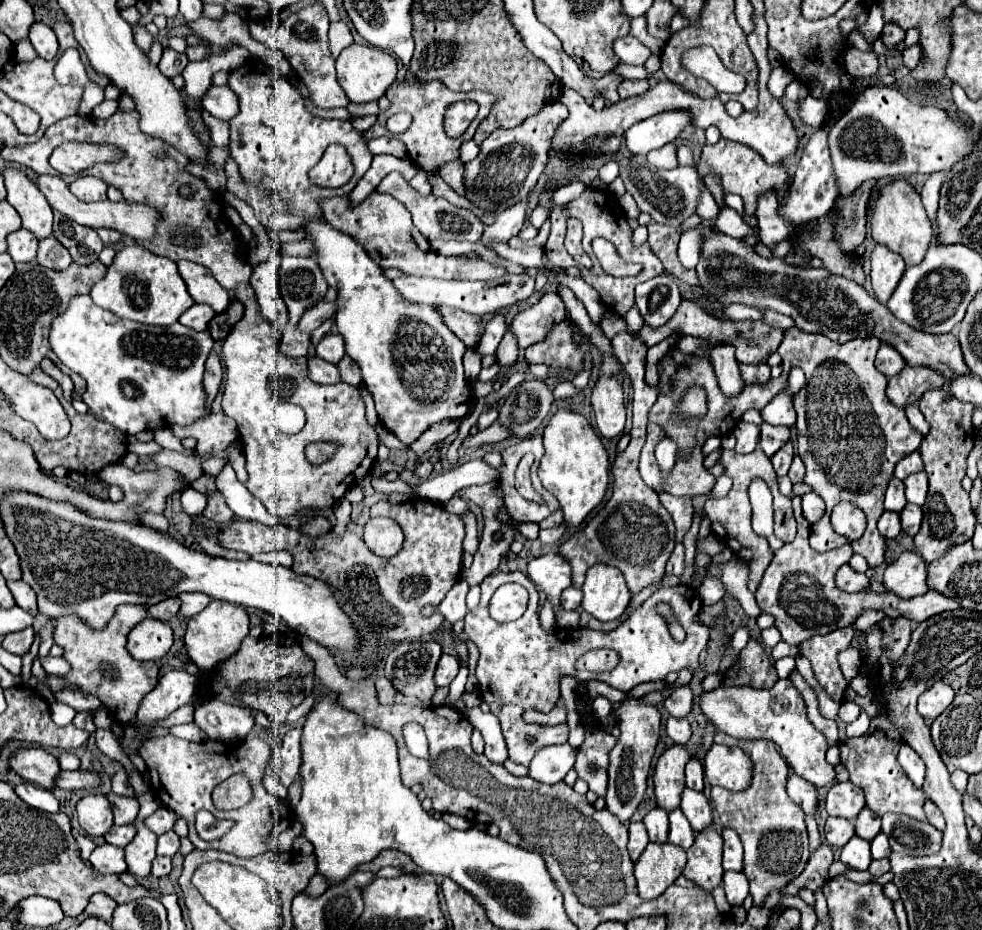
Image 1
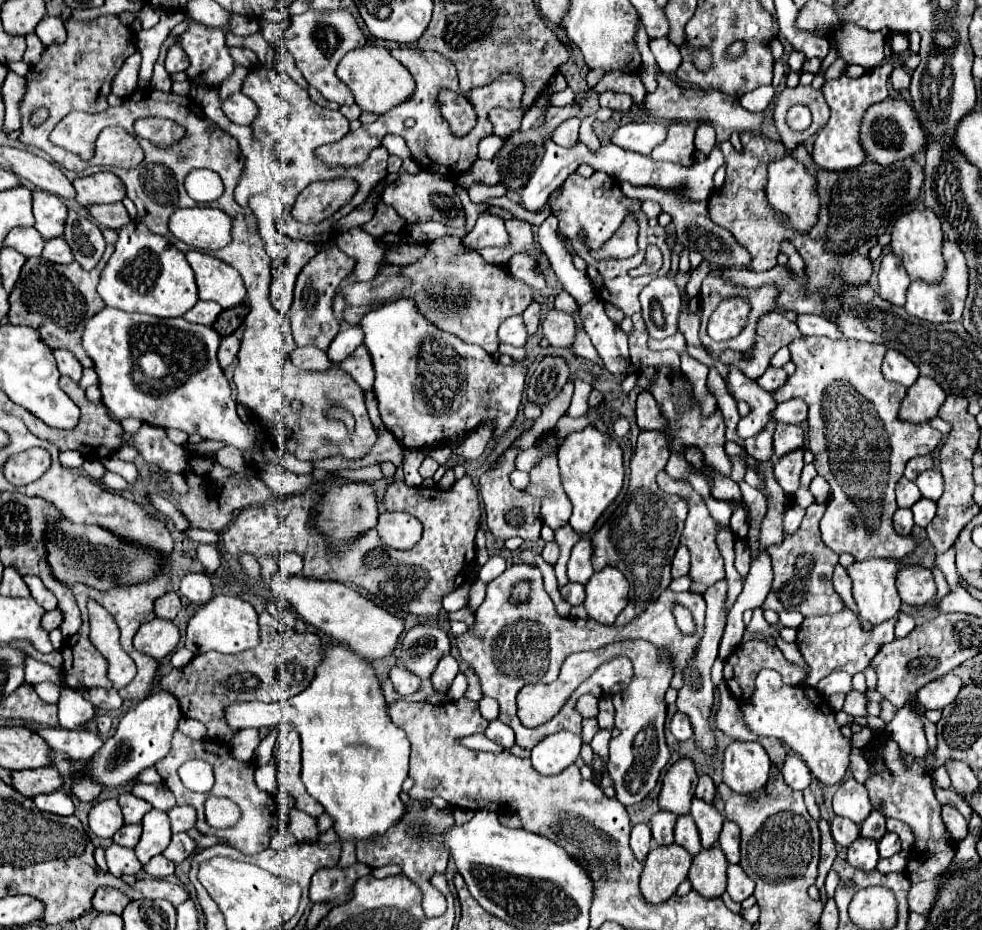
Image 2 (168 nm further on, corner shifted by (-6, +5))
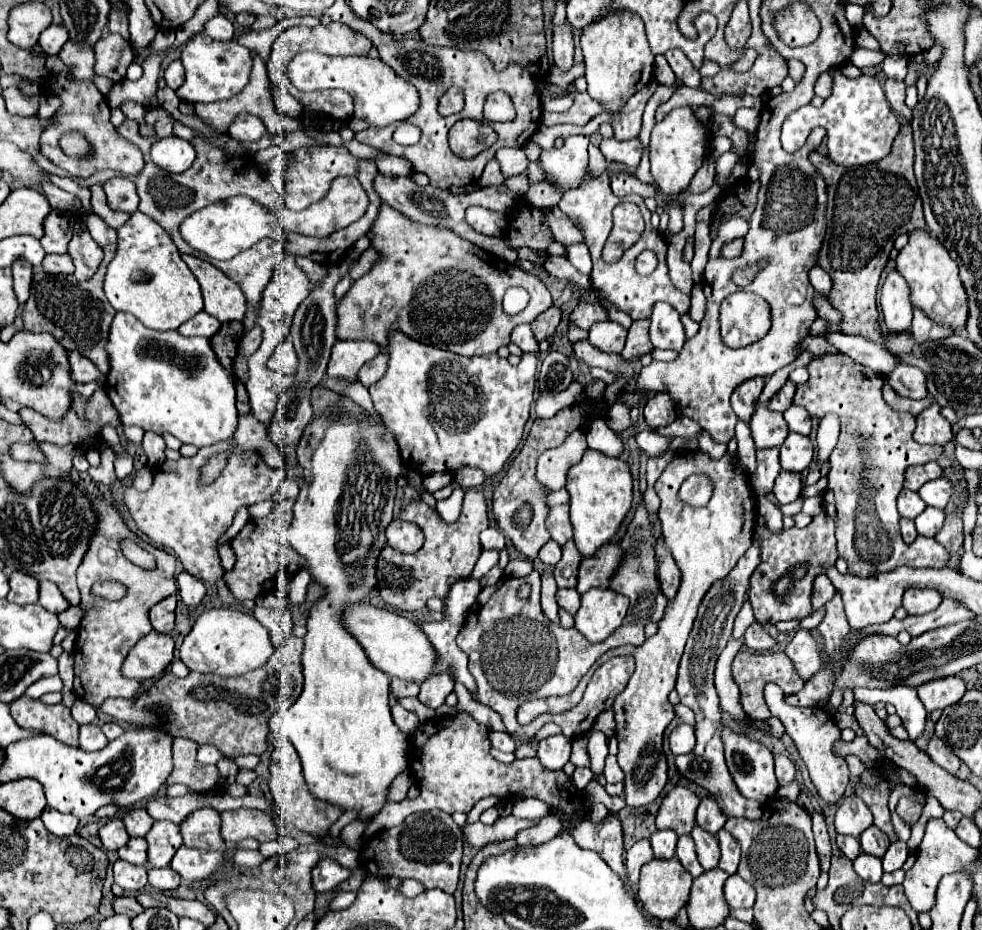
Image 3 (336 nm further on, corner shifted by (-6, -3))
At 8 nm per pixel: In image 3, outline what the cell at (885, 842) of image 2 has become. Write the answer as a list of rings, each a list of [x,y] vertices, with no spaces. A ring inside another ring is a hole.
[[[901,840],[893,842],[893,844],[889,846],[889,850],[885,852],[885,856],[883,856],[883,870],[885,870],[885,872],[899,870],[899,868],[905,864],[907,856],[909,856],[909,848],[907,848],[907,844],[901,842]]]

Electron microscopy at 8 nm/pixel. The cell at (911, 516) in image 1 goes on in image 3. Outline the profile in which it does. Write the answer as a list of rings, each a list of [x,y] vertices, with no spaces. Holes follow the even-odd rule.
[[[925,508],[923,514],[919,514],[915,518],[917,532],[921,536],[929,536],[929,538],[933,538],[943,528],[943,522],[945,522],[945,512],[939,508]]]

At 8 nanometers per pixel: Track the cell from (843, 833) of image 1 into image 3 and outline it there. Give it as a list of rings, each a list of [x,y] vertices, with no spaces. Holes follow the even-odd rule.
[[[837,836],[837,846],[849,860],[855,860],[861,854],[861,844],[853,836]]]

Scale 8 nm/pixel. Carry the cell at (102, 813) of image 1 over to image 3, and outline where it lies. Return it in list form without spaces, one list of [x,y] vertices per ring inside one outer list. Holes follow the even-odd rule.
[[[113,818],[99,830],[99,838],[101,838],[105,850],[119,850],[119,848],[123,848],[127,844],[129,834],[125,830],[123,820],[121,818]]]

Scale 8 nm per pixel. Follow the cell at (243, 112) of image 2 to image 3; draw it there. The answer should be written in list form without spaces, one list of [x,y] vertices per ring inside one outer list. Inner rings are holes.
[[[241,114],[229,128],[229,136],[241,142],[253,142],[259,140],[267,132],[265,124],[261,118],[251,116],[251,114]]]

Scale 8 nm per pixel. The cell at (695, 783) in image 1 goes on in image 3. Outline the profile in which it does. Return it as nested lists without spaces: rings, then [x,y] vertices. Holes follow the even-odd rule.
[[[707,796],[707,798],[701,800],[701,804],[697,808],[697,824],[703,830],[707,830],[711,834],[717,834],[723,828],[725,820],[727,820],[727,816],[721,812],[721,808],[715,802],[715,798]]]

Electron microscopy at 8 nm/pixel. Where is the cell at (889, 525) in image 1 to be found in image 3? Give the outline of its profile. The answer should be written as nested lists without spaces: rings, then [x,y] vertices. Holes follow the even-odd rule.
[[[901,518],[901,534],[903,534],[903,542],[905,542],[905,544],[911,544],[911,542],[915,542],[915,538],[917,538],[915,524],[913,524],[911,520],[905,520],[905,518]]]

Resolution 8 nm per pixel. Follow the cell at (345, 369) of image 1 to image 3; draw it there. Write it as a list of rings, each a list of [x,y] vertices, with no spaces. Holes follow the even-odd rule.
[[[381,352],[377,358],[373,358],[371,362],[367,362],[361,370],[359,370],[359,382],[363,386],[371,386],[377,380],[381,380],[381,376],[387,370],[387,362],[389,362],[389,354]]]

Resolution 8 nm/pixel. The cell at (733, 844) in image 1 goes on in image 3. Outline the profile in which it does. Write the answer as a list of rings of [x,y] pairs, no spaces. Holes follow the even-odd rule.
[[[721,830],[717,834],[717,840],[719,840],[719,848],[721,848],[721,860],[719,860],[719,868],[725,870],[727,874],[735,874],[737,872],[737,866],[739,866],[739,856],[741,856],[741,850],[739,850],[739,844],[735,842],[735,838]]]

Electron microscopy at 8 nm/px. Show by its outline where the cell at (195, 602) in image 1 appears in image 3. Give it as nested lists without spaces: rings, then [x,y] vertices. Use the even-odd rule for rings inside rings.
[[[181,572],[177,576],[177,584],[179,584],[179,594],[187,606],[197,606],[203,600],[205,584],[199,578],[191,576],[189,572]]]

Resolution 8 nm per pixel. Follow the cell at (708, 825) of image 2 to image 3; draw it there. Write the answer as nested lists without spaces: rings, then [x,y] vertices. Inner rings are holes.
[[[695,826],[695,830],[691,832],[691,838],[695,840],[695,846],[697,846],[697,856],[699,856],[699,862],[705,870],[713,870],[717,868],[719,864],[719,844],[717,844],[717,838],[713,834],[709,834],[707,830]]]

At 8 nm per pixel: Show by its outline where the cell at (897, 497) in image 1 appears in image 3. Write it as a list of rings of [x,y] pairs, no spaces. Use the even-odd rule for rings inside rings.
[[[907,488],[901,490],[897,506],[899,506],[899,514],[903,518],[909,518],[909,520],[915,520],[927,508],[927,504],[921,500],[921,496],[917,492],[907,490]]]

